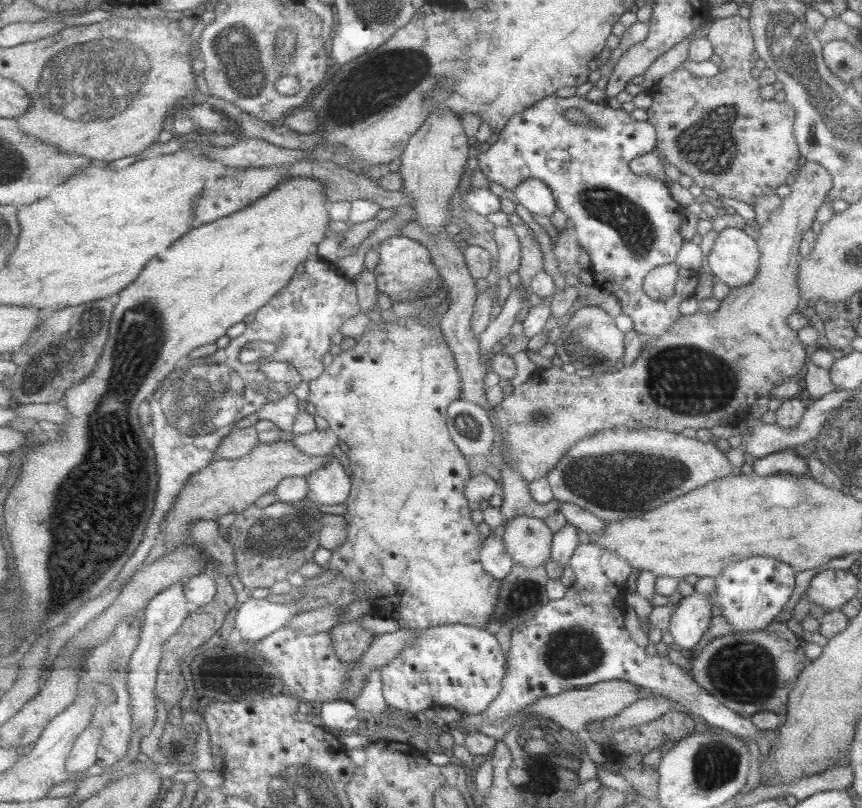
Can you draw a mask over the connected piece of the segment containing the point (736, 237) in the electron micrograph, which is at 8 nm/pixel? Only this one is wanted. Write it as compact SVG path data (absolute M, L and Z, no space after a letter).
M728 227L719 232L707 259L716 281L736 288L754 279L760 255L756 240L744 229Z

